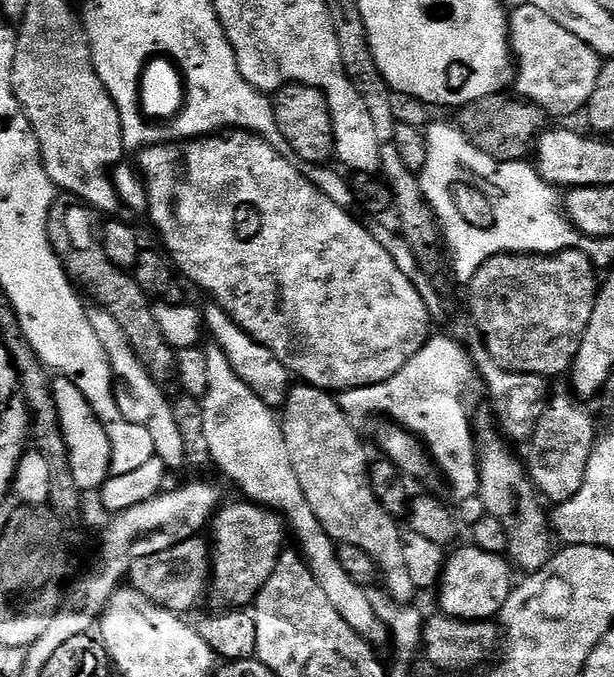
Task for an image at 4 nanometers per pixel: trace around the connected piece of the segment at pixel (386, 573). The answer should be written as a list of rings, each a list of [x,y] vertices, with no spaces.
[[[303,382],[289,387],[288,399],[282,405],[282,427],[286,438],[286,450],[290,450],[290,462],[294,466],[294,474],[298,474],[298,482],[302,482],[302,494],[314,506],[314,512],[318,514],[318,522],[327,530],[334,541],[340,544],[353,544],[370,554],[374,558],[382,584],[388,587],[388,592],[400,606],[408,606],[418,596],[418,590],[414,586],[410,573],[406,570],[406,557],[402,552],[402,528],[399,528],[397,517],[389,514],[384,509],[382,502],[378,500],[372,489],[372,483],[368,477],[368,465],[370,456],[364,453],[364,444],[356,433],[353,417],[340,408],[340,401],[331,392],[322,388],[315,388],[313,384]]]

